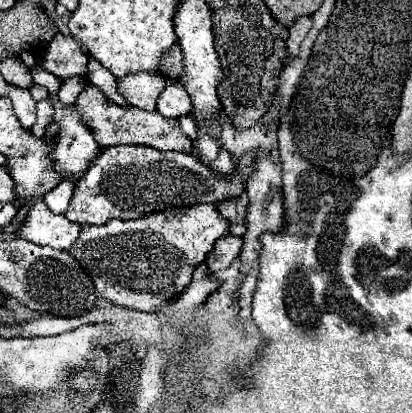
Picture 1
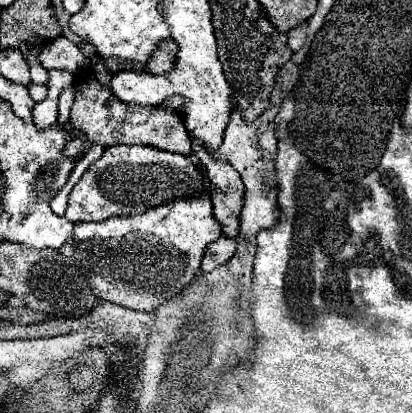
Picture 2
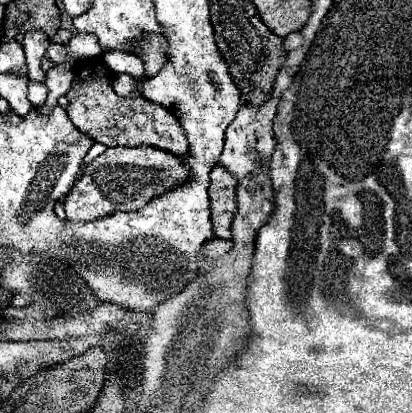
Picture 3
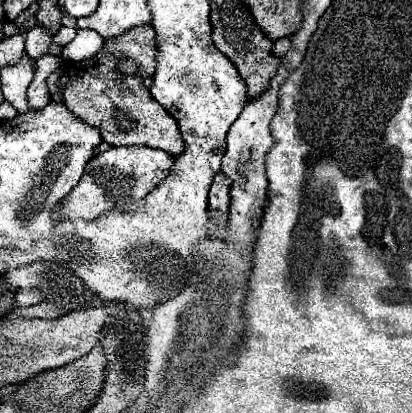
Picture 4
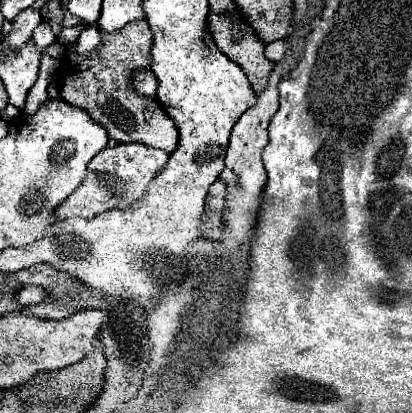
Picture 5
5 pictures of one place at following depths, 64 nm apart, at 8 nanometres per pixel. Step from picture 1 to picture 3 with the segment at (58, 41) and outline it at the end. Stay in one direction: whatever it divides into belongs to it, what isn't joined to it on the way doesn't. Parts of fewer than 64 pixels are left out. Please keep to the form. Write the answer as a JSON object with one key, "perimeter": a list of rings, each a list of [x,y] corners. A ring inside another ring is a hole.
{"perimeter":[[[50,44],[50,48],[46,50],[46,56],[54,64],[62,64],[64,62],[64,56],[66,56],[66,46],[64,44]]]}

